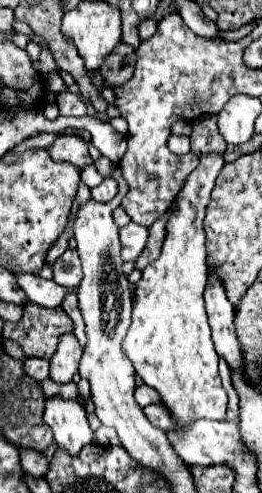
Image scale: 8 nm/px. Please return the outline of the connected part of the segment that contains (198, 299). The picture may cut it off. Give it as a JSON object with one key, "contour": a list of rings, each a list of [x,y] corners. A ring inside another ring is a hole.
{"contour":[[[208,154],[200,158],[198,168],[186,178],[186,184],[174,200],[174,214],[166,224],[166,240],[162,244],[162,254],[148,268],[144,268],[142,278],[136,286],[136,304],[132,310],[132,324],[124,338],[124,354],[134,364],[136,374],[144,384],[152,386],[160,394],[160,402],[168,408],[174,420],[174,432],[192,426],[196,420],[226,420],[228,396],[222,388],[218,376],[218,354],[210,338],[210,326],[206,322],[204,310],[204,286],[206,286],[206,246],[204,246],[204,212],[214,188],[214,180],[224,166],[224,158]]]}

